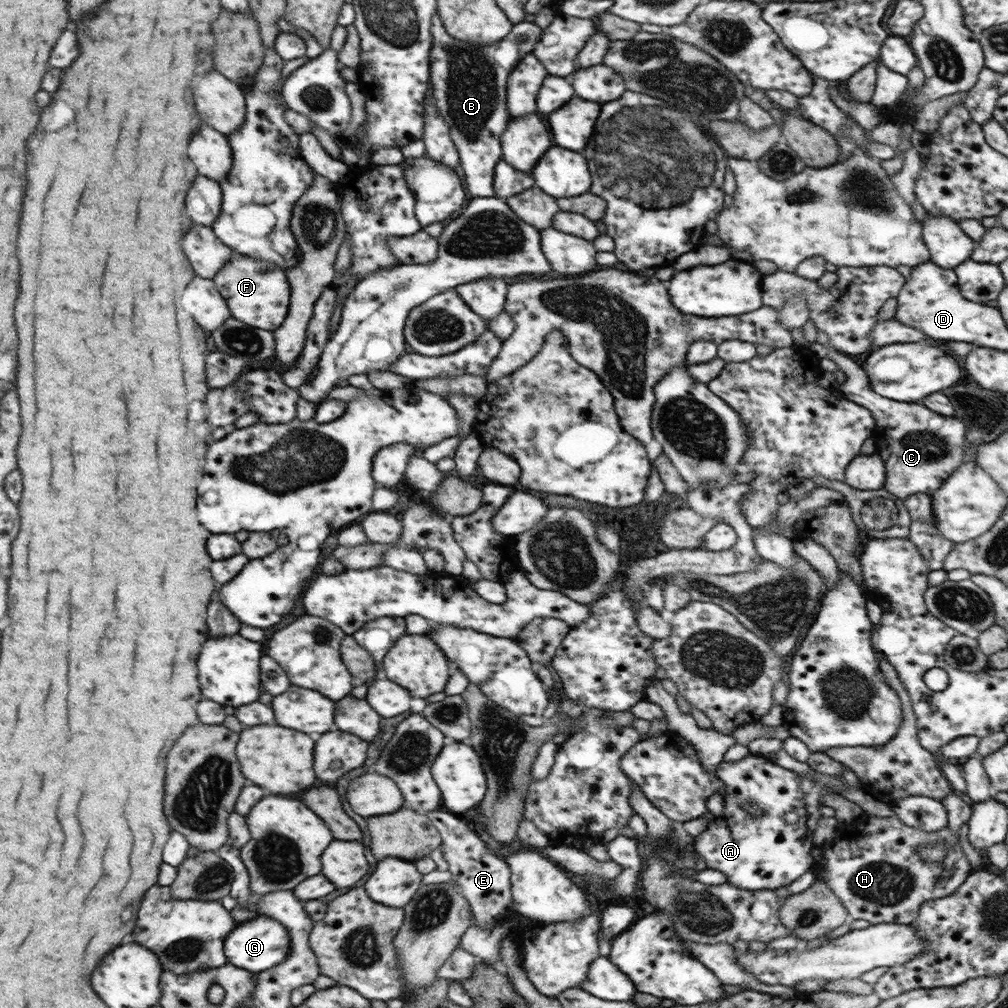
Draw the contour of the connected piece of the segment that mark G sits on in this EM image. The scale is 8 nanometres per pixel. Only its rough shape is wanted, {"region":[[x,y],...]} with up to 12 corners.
{"region":[[258,915],[225,939],[229,964],[252,974],[291,954],[282,923]]}

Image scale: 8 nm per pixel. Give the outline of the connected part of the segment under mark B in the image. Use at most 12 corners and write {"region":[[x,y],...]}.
{"region":[[433,15],[432,99],[470,196],[494,196],[507,80],[543,28],[494,44]]}

